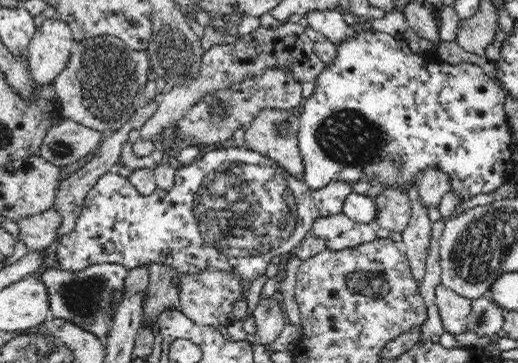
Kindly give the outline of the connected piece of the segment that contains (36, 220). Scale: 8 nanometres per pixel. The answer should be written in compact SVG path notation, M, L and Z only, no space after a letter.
M53 208L44 213L22 218L18 222L19 238L26 242L30 251L43 250L55 245L63 235L59 233L62 218L62 212Z

